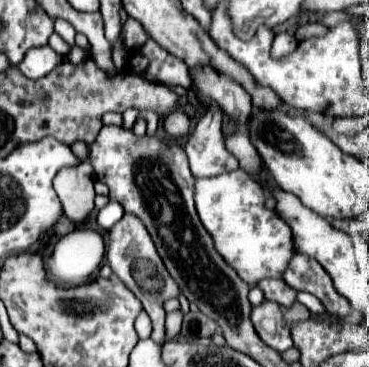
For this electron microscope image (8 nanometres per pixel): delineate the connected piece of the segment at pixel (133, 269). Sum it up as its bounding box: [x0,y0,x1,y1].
[107,214,181,342]

